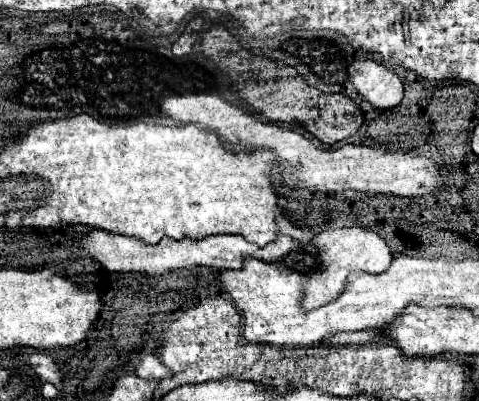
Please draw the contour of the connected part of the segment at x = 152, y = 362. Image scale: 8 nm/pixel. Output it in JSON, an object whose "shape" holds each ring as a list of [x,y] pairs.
{"shape":[[[141,353],[141,361],[135,365],[135,373],[141,379],[163,379],[171,373],[165,373],[165,365],[153,353]]]}

